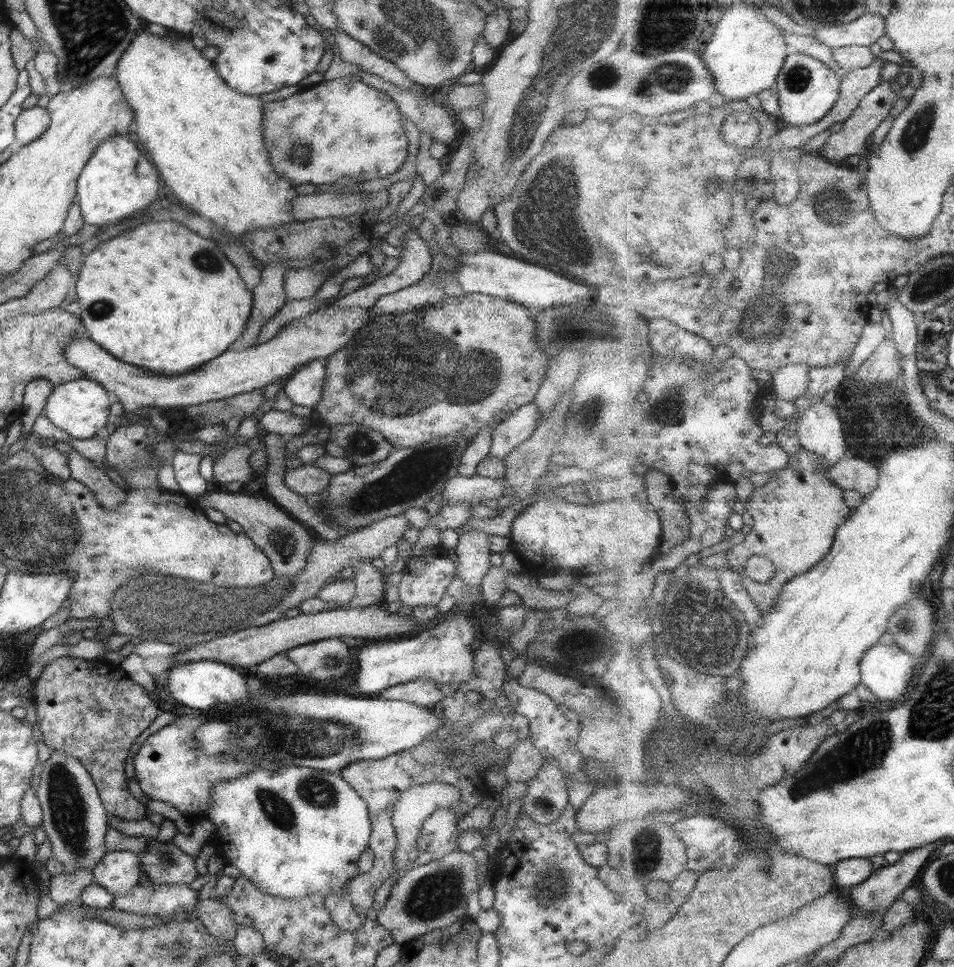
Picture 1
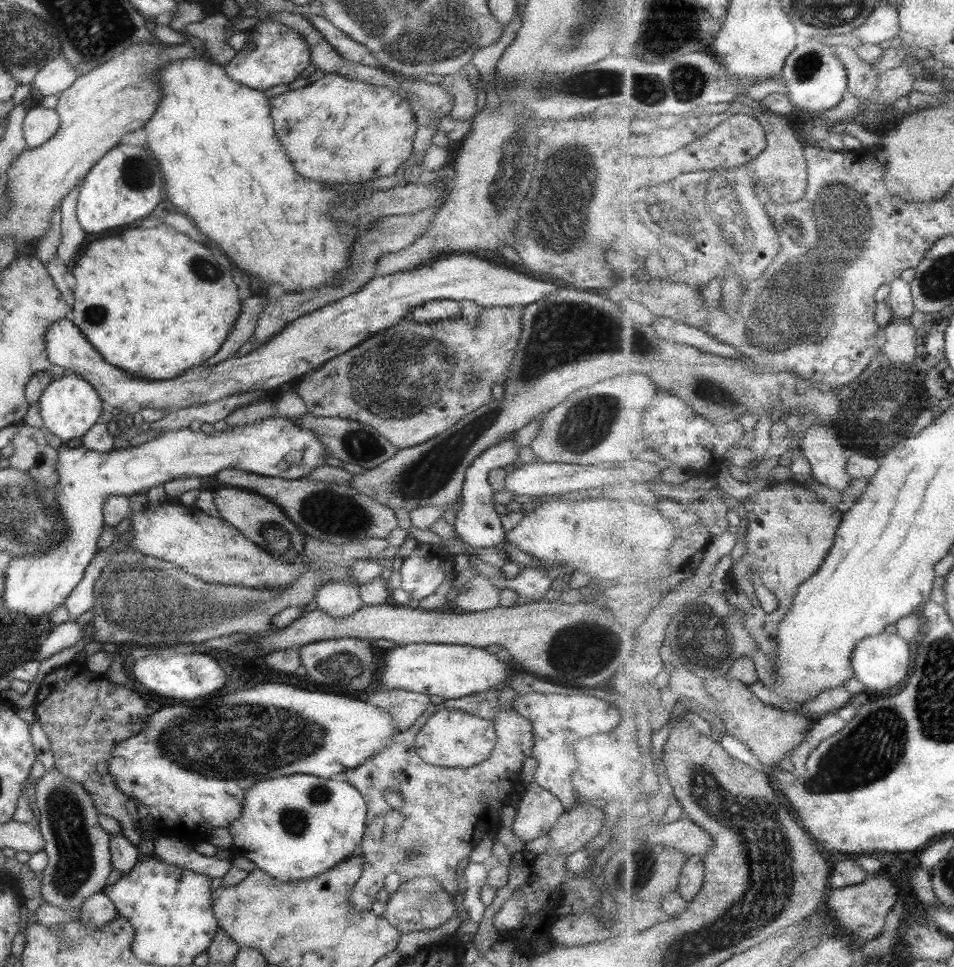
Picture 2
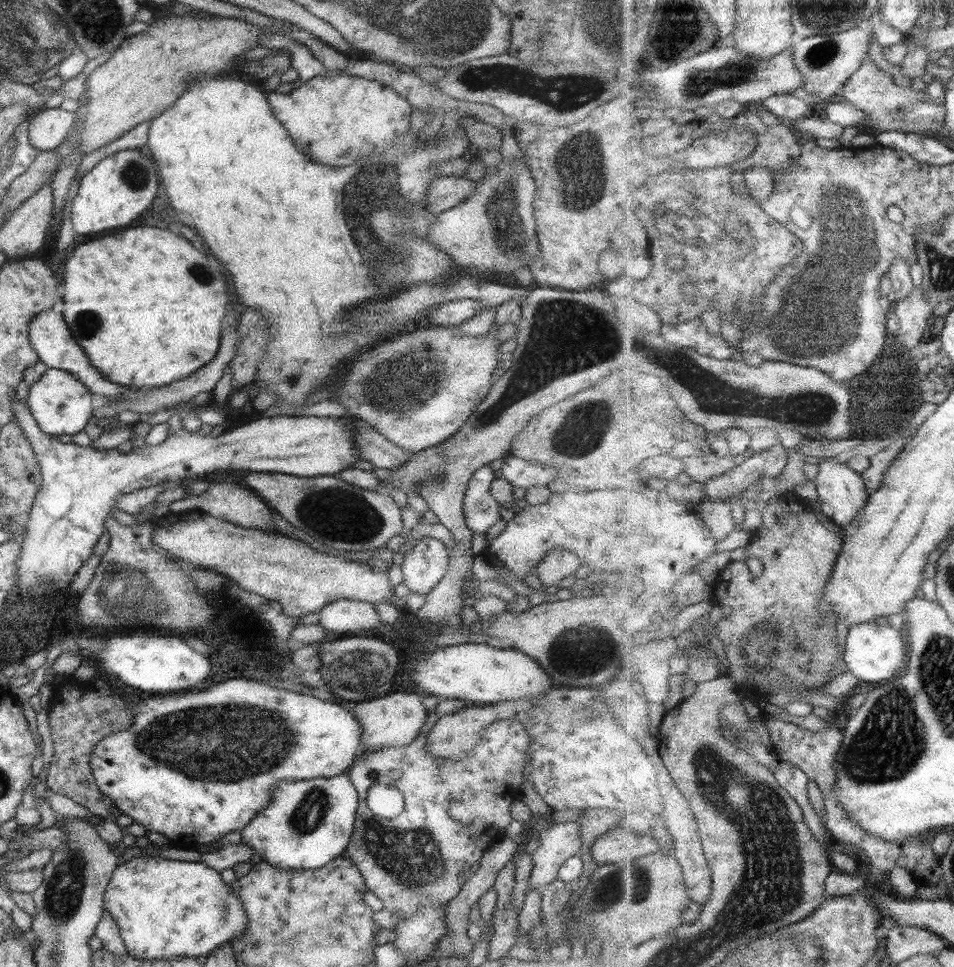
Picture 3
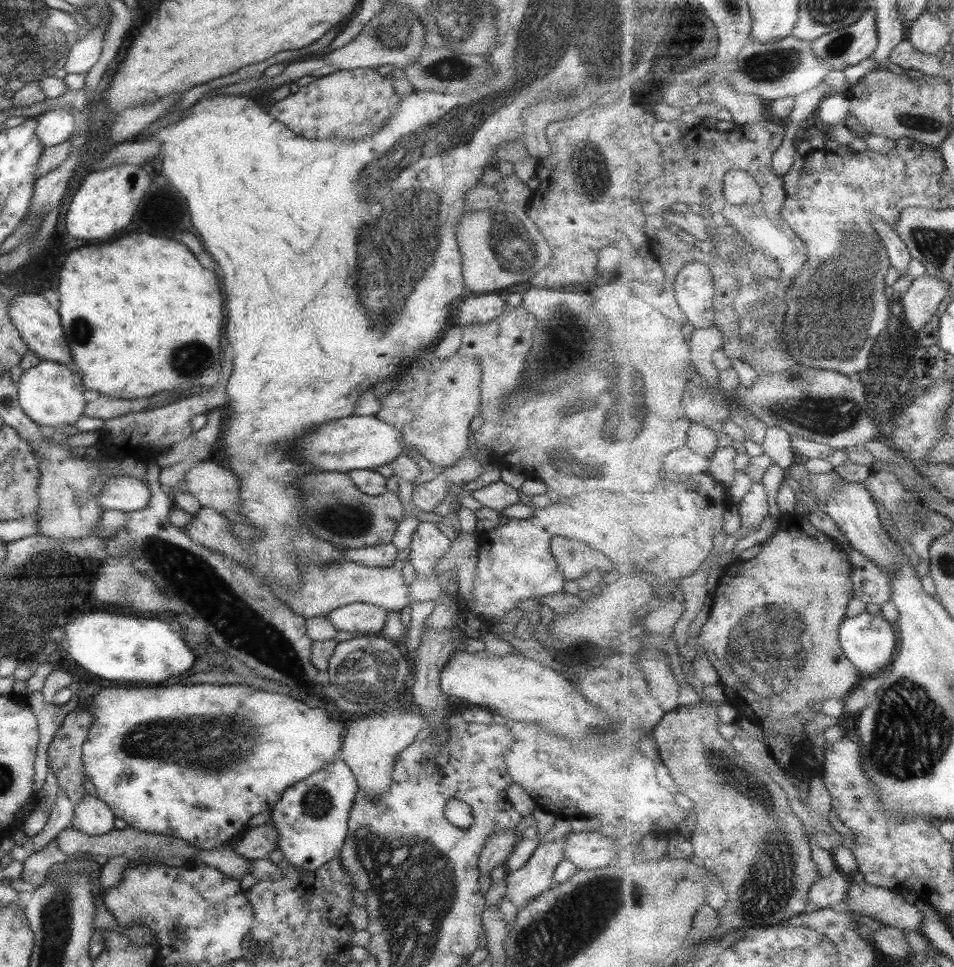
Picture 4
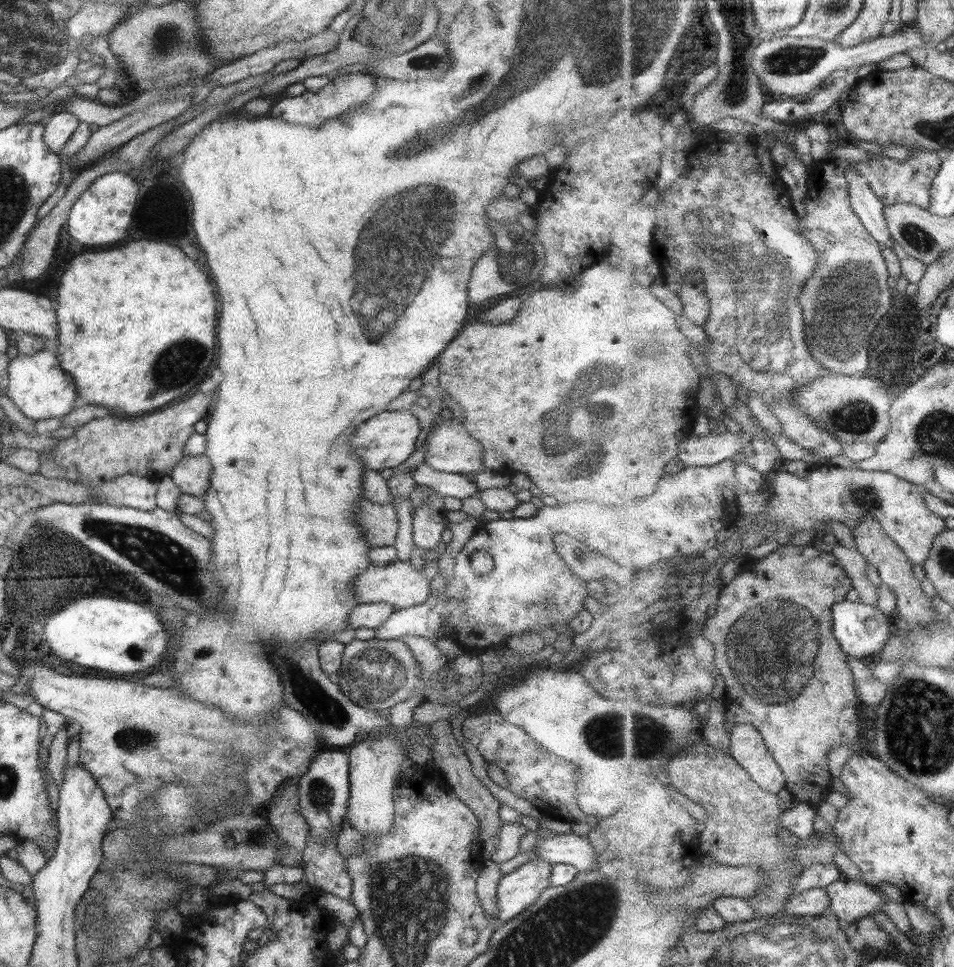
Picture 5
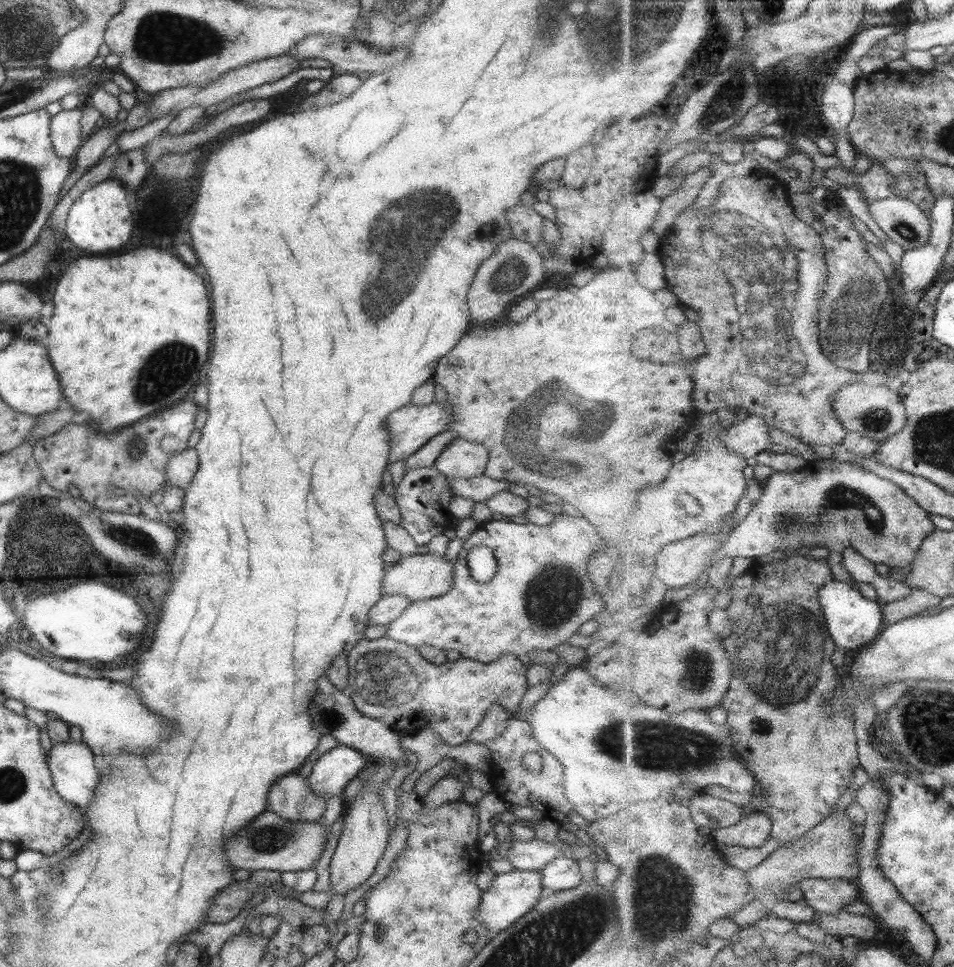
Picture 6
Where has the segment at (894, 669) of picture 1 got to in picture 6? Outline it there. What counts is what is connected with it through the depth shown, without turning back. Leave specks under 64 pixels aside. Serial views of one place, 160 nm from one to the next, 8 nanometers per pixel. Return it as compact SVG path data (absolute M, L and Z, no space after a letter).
M833 581L821 589L820 603L824 608L830 635L835 640L836 647L845 650L855 650L871 645L881 633L883 626L882 605L863 596L854 582Z

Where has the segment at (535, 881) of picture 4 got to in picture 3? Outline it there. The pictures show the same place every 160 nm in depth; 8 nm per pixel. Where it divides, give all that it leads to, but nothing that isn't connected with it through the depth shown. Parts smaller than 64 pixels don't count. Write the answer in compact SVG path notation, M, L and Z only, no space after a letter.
M577 821L552 823L538 833L539 845L531 854L530 888L539 890L555 880L566 858L578 855L582 842Z

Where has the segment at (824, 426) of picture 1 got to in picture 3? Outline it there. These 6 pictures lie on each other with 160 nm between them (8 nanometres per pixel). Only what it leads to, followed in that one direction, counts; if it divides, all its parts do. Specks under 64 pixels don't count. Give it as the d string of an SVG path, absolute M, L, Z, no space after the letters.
M825 457L819 465L819 474L815 478L819 502L824 515L832 520L832 523L847 526L855 522L870 504L870 492L866 487L864 477L853 470L847 463L837 461L835 457Z

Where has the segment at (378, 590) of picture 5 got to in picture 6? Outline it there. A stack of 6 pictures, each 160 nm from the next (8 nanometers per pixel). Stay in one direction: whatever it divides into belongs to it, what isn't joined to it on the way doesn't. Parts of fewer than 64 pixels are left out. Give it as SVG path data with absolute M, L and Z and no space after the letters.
M415 553L412 556L400 557L397 563L385 569L381 578L381 593L383 596L404 596L409 602L436 599L451 588L451 576L453 566L443 557Z

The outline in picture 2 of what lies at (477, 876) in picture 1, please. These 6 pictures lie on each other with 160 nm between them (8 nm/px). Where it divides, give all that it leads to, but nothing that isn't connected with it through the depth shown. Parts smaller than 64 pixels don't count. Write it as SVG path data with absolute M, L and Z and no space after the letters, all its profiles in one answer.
M415 877L401 882L397 889L389 894L386 907L380 915L400 934L407 934L437 928L447 922L455 911L453 896L441 888L437 881L432 882L431 877Z

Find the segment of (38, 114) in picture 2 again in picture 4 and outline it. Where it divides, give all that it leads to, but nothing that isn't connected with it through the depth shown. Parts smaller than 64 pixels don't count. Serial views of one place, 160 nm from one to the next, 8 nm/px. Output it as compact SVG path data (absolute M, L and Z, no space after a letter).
M53 108L35 117L34 135L44 147L57 146L74 131L73 116L64 109Z

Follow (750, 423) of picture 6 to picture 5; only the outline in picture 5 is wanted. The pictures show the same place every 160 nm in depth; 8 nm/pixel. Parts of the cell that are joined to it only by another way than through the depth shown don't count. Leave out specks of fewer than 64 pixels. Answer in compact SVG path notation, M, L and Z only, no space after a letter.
M724 431L707 436L690 434L678 446L678 460L684 466L713 466L724 460L733 458L737 452L747 454L751 452L753 438L744 431L730 433Z

